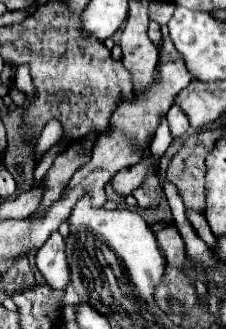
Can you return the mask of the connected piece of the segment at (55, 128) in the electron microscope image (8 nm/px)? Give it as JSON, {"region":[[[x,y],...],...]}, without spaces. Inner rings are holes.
{"region":[[[51,120],[43,128],[36,146],[33,147],[31,154],[31,162],[34,166],[37,166],[36,154],[45,152],[52,146],[54,146],[62,137],[63,128],[58,120]]]}

